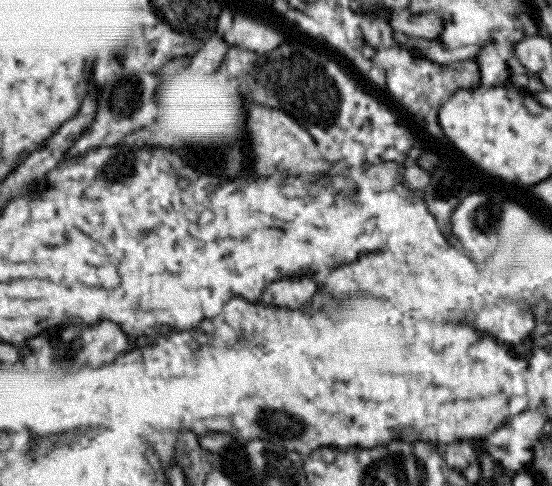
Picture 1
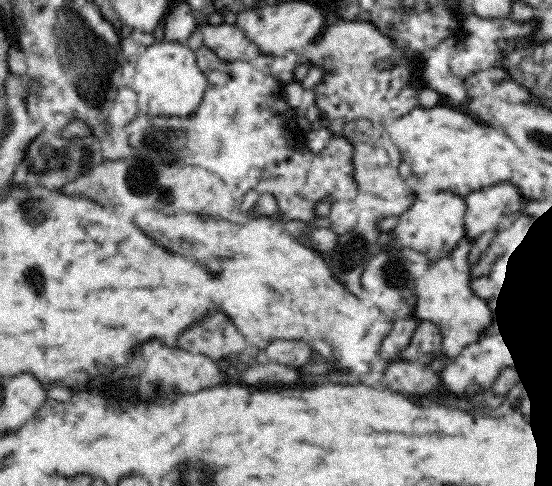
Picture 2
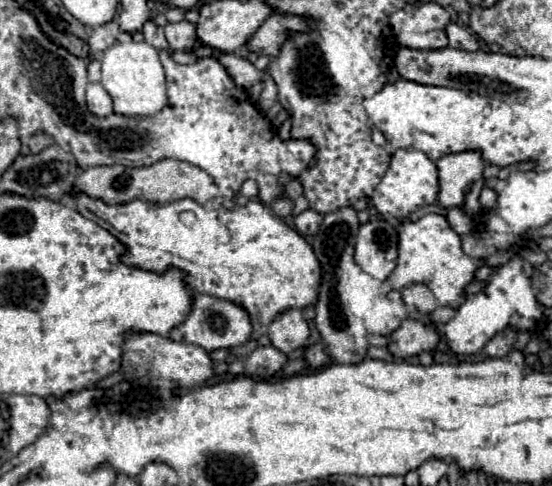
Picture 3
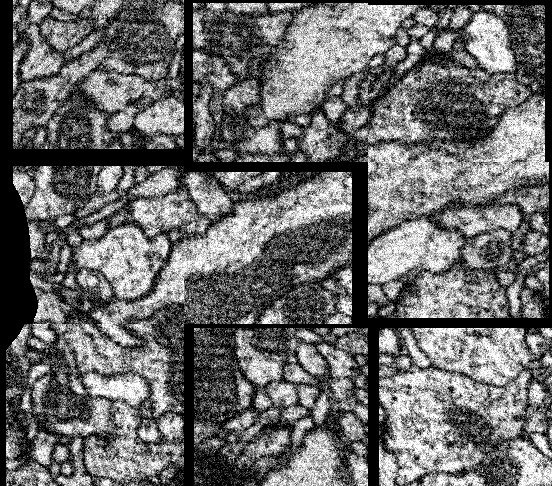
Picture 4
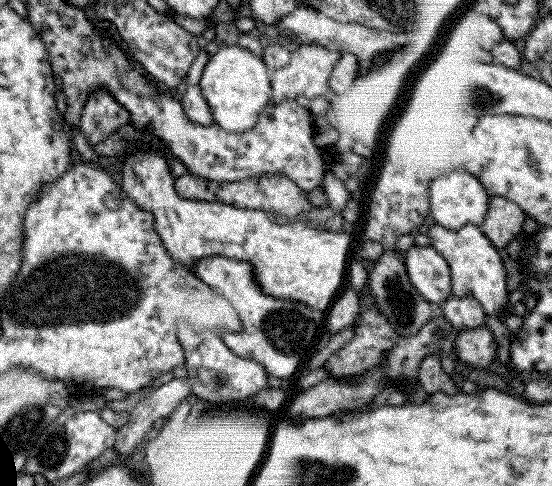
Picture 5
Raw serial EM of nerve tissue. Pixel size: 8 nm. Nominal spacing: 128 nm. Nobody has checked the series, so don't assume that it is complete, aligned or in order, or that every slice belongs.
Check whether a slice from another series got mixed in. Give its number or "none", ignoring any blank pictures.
4

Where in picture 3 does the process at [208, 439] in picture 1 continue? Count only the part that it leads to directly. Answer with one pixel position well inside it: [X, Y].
[156, 477]

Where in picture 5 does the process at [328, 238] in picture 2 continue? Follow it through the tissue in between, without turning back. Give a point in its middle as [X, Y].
[371, 251]

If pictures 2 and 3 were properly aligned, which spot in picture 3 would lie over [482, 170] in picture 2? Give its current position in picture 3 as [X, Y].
[457, 126]

